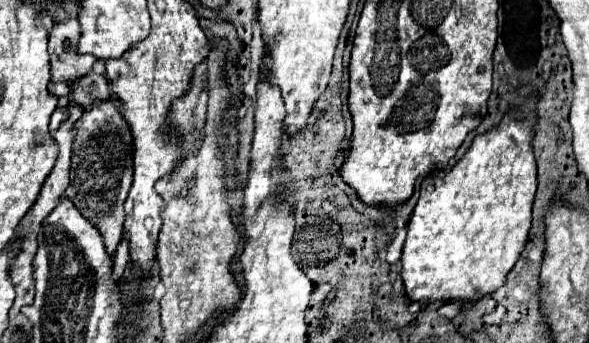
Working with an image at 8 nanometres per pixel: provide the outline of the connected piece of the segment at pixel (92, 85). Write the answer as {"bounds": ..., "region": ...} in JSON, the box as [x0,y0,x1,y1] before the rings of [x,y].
{"bounds":[76,71,110,109],"region":[[[94,71],[88,73],[88,77],[82,77],[76,83],[76,95],[78,101],[90,109],[94,99],[110,99],[110,91],[108,91],[108,81],[102,75],[96,75]]]}

